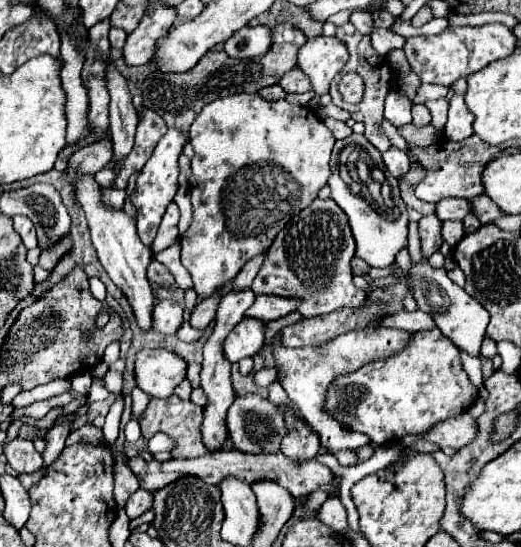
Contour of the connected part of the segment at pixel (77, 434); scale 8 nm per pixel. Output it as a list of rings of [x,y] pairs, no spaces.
[[[87,423],[87,425],[71,431],[69,437],[67,437],[67,445],[79,443],[79,441],[89,441],[89,443],[97,445],[97,443],[103,441],[103,433],[101,433],[101,429],[97,429],[97,427],[93,427],[91,423]]]

